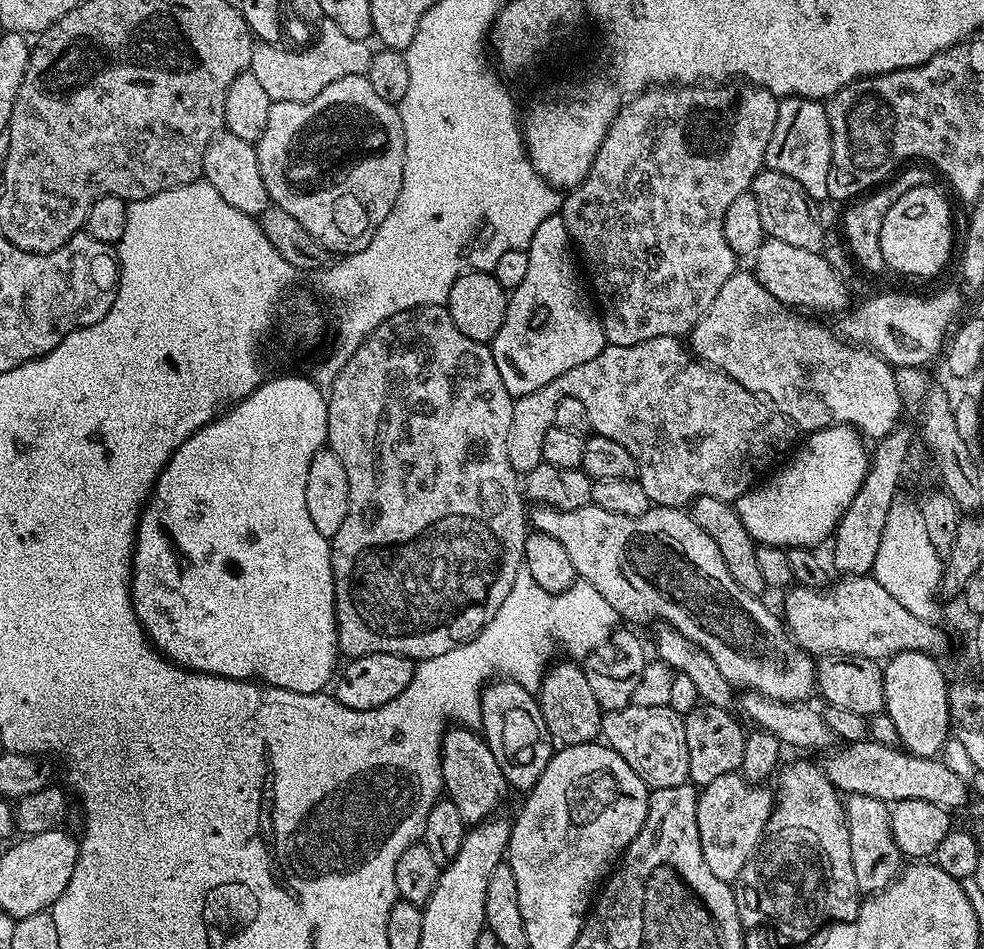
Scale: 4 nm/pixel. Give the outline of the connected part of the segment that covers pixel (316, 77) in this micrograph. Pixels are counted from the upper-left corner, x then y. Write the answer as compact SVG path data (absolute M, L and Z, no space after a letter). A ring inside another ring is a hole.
M325 19L319 21L319 28L320 37L309 48L253 43L250 70L273 102L310 102L310 98L318 98L330 82L367 73L374 51L368 40L350 38L350 34L342 34L334 22Z

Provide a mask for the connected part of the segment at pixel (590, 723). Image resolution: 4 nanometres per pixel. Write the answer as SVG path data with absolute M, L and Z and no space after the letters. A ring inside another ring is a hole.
M576 662L564 663L568 664L549 667L540 682L538 699L542 718L557 745L591 744L600 736L602 709L598 698L594 698L590 691L590 682L586 682L583 667Z

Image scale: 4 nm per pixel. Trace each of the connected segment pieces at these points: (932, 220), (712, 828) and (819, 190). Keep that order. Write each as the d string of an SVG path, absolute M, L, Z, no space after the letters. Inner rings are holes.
M932 184L906 190L886 213L880 241L882 258L889 269L904 276L932 276L942 271L952 252L952 208L947 198Z
M731 772L714 778L698 792L698 838L702 842L702 854L711 872L729 882L735 882L742 874L742 866L756 852L764 838L764 827L774 807L774 796L767 787L753 786L743 776Z
M805 96L783 97L780 100L778 122L774 122L774 134L770 134L770 142L766 146L765 165L794 178L794 182L798 182L798 186L806 190L810 201L827 201L829 194L826 190L826 178L830 178L831 153L832 139L827 107L821 101Z

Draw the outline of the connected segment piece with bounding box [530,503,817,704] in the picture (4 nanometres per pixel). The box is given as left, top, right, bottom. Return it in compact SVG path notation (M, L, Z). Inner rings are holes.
M593 503L565 512L536 506L531 509L530 524L535 531L558 538L570 562L574 562L577 577L583 583L594 586L594 590L610 602L617 617L668 624L682 634L682 638L706 650L706 654L714 658L718 670L722 670L722 678L729 680L733 689L757 692L760 696L787 704L813 699L812 692L814 696L817 691L813 653L796 645L783 619L777 613L775 616L763 604L763 599L746 594L746 590L730 578L730 570L726 570L726 562L722 562L722 553L714 538L710 538L710 534L706 534L706 530L702 530L702 526L698 526L698 522L694 522L684 508L653 506L646 514L627 516L610 514L610 510L602 510Z

